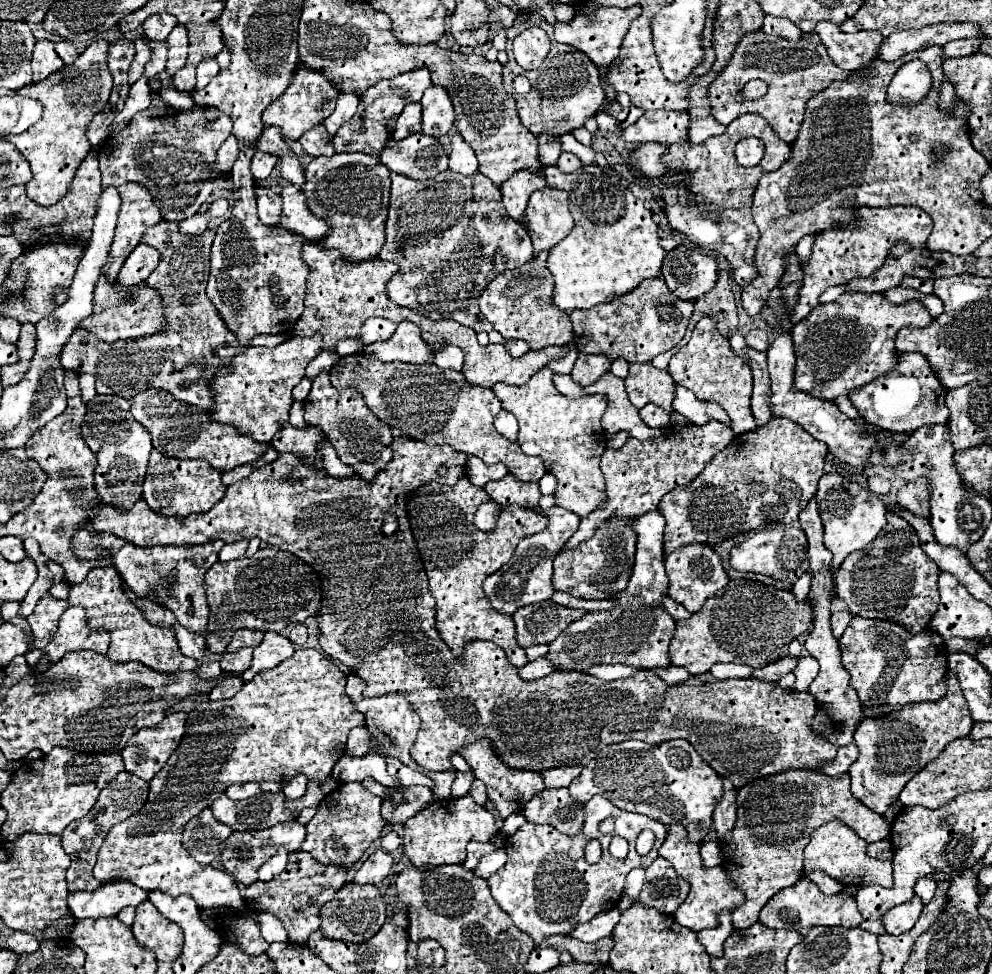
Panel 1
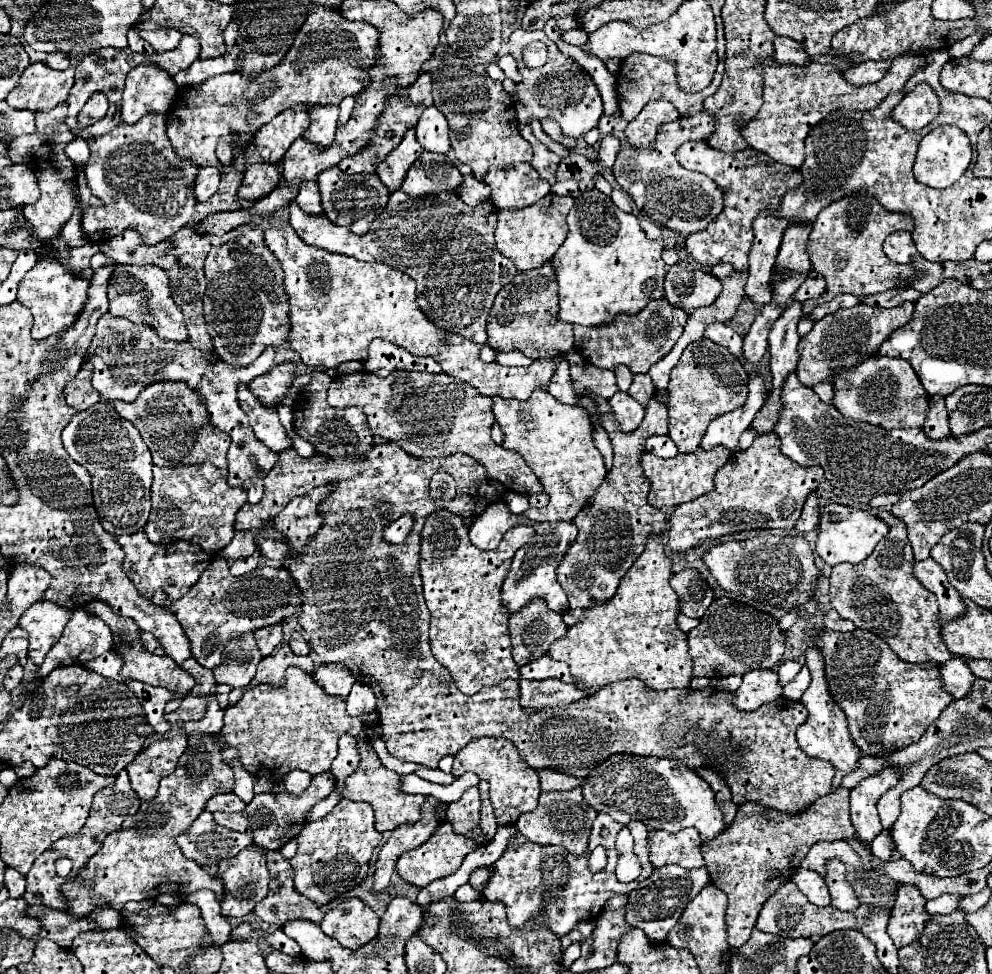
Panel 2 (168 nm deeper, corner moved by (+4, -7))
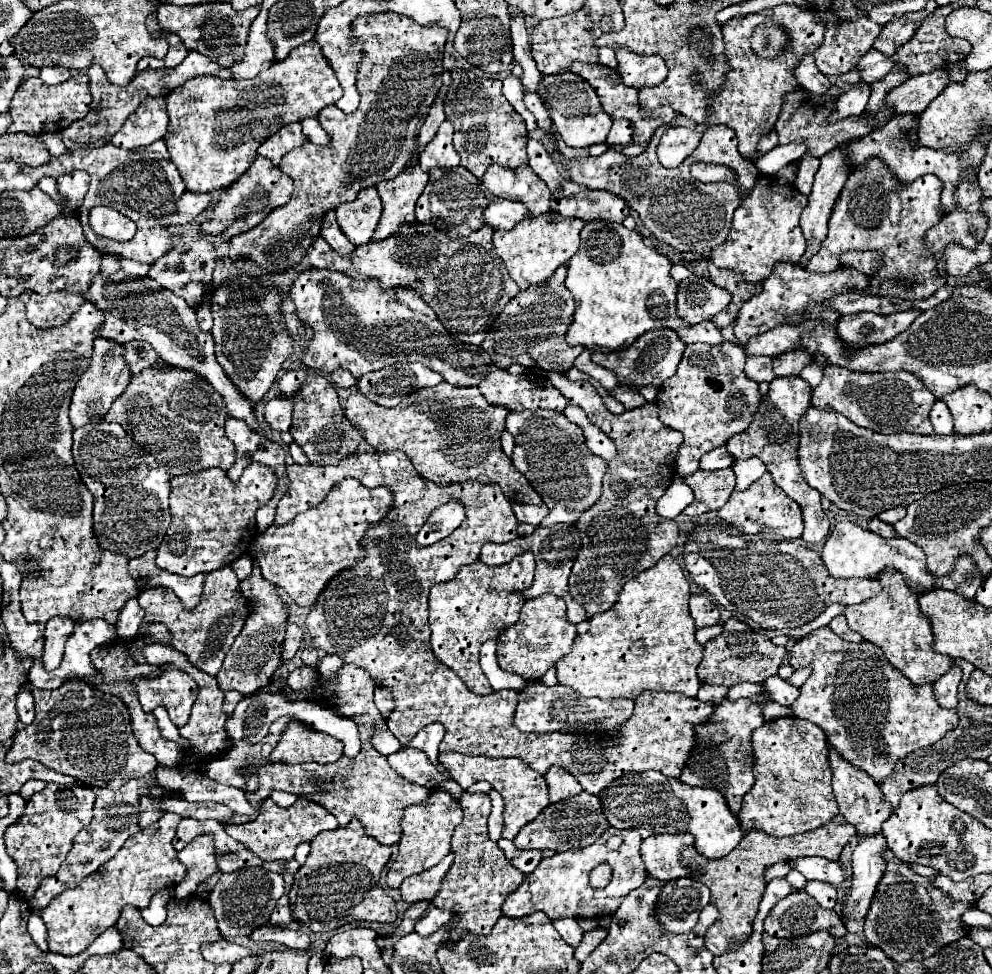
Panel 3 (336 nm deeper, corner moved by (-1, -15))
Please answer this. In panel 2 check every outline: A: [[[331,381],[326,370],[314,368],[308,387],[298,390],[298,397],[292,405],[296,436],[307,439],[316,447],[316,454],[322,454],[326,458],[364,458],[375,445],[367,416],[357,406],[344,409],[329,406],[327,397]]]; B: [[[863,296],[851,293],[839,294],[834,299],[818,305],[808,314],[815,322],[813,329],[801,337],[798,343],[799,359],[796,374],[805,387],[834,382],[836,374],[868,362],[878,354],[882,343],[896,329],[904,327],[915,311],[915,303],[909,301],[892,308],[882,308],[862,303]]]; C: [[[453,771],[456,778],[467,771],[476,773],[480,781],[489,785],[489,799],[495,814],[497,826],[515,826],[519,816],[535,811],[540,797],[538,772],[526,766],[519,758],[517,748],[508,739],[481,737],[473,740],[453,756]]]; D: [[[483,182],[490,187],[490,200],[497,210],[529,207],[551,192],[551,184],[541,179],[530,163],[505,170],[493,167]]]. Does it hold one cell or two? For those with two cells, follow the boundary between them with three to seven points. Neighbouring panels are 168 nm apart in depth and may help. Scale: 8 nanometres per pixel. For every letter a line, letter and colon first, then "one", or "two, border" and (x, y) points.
A: one
B: two, border (861, 302), (854, 306), (842, 307), (827, 313), (815, 322)
C: one
D: one

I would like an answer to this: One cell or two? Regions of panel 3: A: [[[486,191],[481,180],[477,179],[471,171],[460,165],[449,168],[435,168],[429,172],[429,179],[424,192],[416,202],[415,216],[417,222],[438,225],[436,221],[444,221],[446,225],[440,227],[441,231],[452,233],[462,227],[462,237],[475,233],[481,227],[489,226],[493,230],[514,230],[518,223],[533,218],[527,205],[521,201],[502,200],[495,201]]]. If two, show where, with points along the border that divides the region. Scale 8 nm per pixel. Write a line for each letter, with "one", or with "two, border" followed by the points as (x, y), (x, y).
A: two, border (491, 201), (482, 211), (483, 219), (487, 225)

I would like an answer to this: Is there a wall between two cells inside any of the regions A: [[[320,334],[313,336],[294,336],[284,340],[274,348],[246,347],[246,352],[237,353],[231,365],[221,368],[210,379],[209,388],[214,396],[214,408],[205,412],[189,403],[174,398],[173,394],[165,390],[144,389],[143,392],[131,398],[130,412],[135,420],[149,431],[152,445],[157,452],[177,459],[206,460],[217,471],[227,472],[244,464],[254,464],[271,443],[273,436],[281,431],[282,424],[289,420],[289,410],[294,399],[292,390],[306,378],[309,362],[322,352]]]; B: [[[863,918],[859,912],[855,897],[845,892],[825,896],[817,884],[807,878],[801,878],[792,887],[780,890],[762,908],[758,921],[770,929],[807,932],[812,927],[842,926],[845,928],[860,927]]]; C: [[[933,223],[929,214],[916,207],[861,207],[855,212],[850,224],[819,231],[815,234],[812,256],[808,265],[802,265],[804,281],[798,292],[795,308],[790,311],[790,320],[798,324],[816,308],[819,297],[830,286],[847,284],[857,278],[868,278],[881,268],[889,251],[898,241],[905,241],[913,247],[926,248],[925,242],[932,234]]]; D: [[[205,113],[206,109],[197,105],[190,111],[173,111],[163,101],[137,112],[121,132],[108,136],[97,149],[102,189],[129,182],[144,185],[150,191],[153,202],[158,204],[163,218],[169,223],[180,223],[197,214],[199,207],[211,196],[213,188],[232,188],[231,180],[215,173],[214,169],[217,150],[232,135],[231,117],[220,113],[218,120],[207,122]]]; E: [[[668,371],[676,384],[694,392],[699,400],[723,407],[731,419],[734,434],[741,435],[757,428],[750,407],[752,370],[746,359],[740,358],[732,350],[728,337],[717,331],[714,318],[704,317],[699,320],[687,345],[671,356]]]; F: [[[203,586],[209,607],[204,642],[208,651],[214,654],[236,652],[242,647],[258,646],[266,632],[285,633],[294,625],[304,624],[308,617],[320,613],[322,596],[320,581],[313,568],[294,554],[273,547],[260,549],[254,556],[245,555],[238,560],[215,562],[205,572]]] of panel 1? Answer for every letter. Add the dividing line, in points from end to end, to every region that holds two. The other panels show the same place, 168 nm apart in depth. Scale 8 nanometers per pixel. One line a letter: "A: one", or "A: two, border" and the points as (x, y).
A: two, border (208, 412), (213, 419), (232, 425), (242, 435), (268, 444)
B: one
C: one
D: one
E: one
F: two, border (265, 632), (261, 629), (240, 628), (229, 639), (225, 648), (226, 651)

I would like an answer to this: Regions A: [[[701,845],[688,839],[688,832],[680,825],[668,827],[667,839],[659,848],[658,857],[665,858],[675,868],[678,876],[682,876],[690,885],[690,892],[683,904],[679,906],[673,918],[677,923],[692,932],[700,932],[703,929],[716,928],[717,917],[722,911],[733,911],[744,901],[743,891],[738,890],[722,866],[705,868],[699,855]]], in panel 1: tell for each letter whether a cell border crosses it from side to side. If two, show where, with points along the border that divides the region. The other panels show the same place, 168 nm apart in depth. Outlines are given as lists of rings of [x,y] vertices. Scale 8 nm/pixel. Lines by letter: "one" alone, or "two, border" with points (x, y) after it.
A: one

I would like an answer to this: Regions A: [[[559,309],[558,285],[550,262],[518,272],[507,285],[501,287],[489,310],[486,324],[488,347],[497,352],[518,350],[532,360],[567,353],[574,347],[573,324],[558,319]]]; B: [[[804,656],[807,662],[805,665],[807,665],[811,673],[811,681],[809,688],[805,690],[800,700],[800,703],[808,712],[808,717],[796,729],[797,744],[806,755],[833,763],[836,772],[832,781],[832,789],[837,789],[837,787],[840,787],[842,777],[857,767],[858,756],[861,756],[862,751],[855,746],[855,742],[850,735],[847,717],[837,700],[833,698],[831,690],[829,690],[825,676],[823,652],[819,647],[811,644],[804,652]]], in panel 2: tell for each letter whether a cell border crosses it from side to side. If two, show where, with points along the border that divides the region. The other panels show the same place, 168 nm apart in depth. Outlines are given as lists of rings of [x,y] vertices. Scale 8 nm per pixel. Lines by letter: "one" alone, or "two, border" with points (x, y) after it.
A: one
B: one

